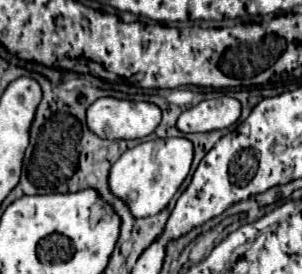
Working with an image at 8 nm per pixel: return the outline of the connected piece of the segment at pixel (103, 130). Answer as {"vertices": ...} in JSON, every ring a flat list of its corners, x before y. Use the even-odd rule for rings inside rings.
{"vertices":[[101,97,87,109,87,127,101,139,129,141,143,139,155,131,161,121,161,109,153,103,119,101]]}

